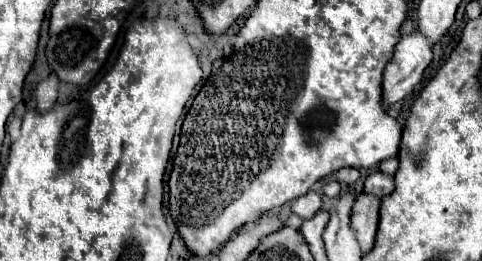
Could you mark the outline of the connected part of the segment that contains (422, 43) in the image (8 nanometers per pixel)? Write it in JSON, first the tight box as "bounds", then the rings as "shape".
{"bounds":[382,30,432,108],"shape":[[[414,30],[396,44],[394,56],[390,64],[384,68],[384,82],[382,82],[382,108],[400,102],[404,96],[412,92],[412,88],[422,80],[426,66],[432,60],[432,44],[428,38]]]}

